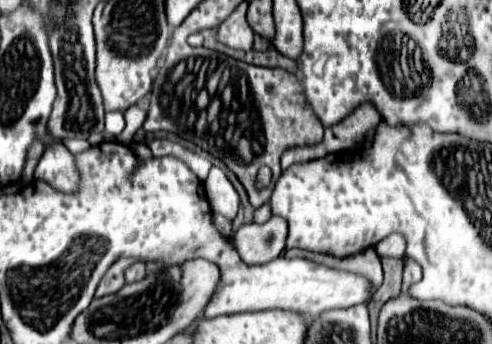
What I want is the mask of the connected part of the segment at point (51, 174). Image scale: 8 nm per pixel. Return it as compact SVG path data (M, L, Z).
M56 142L50 148L46 148L44 156L36 166L34 178L48 180L58 190L74 192L78 184L78 170L74 166L72 152L62 142Z

